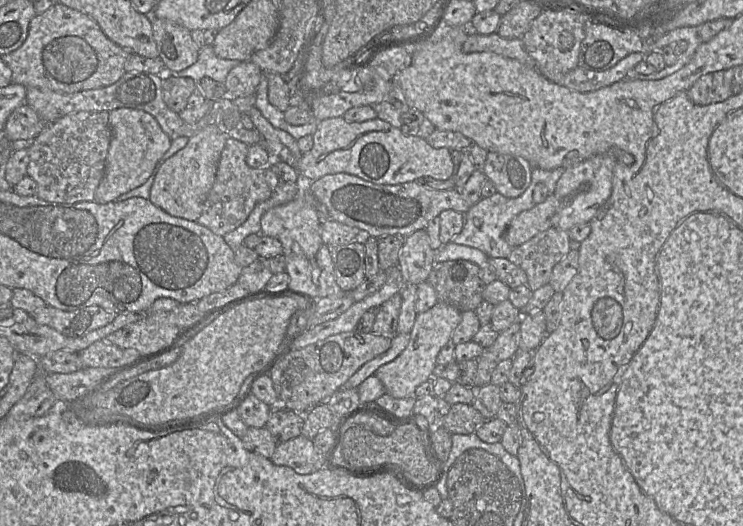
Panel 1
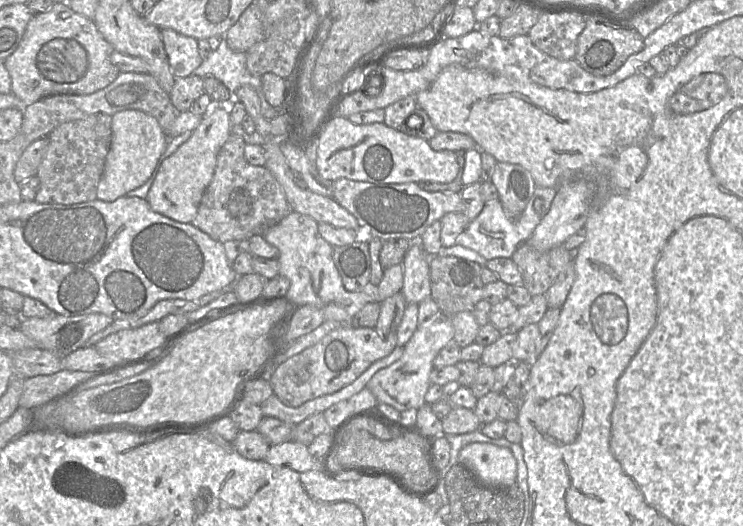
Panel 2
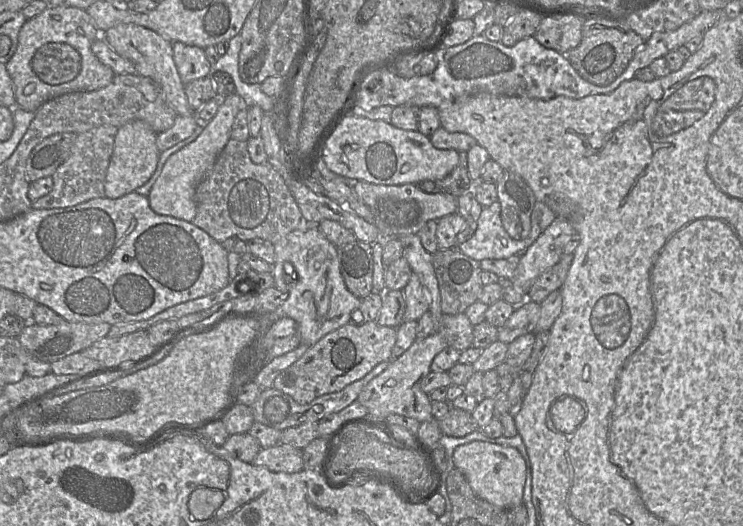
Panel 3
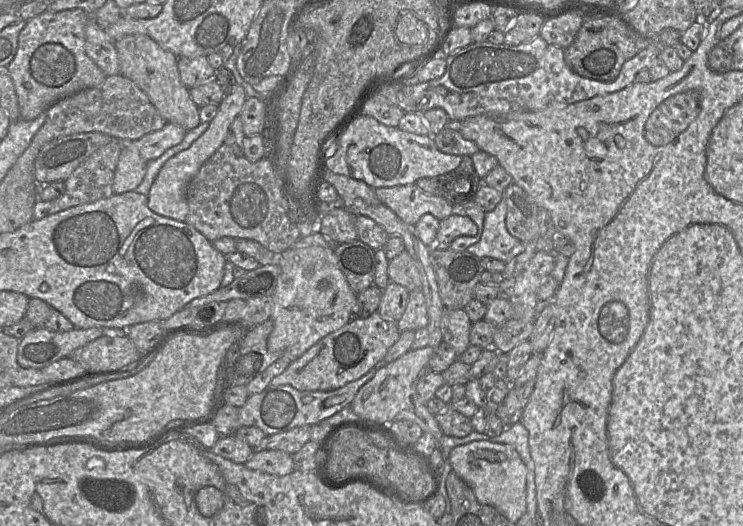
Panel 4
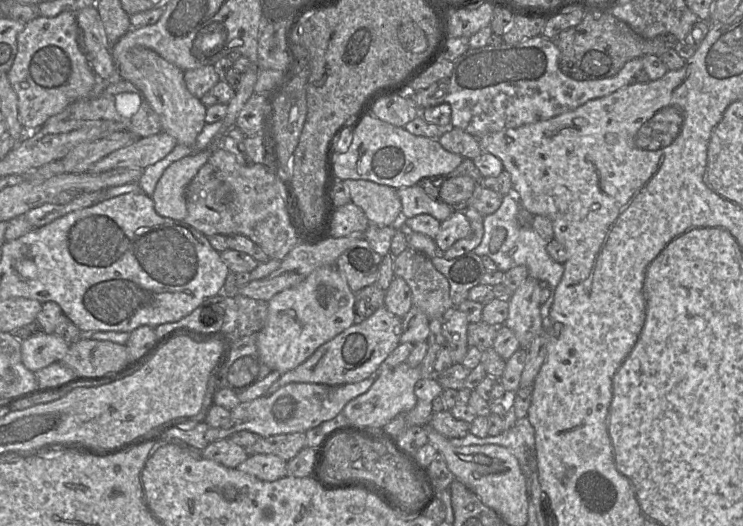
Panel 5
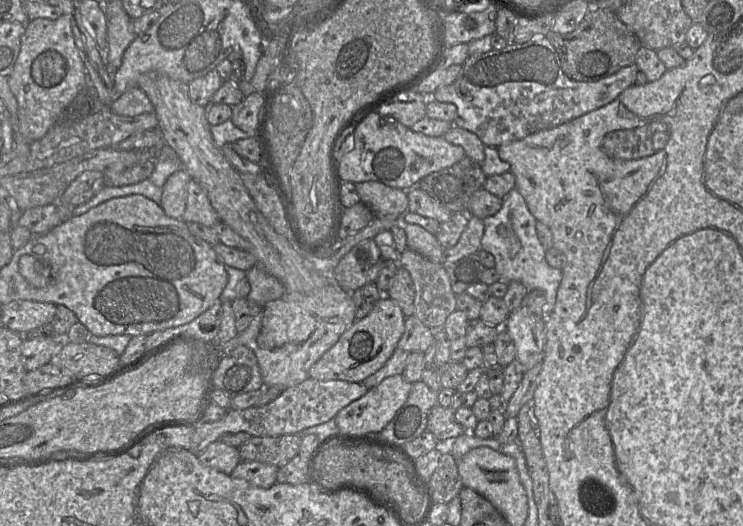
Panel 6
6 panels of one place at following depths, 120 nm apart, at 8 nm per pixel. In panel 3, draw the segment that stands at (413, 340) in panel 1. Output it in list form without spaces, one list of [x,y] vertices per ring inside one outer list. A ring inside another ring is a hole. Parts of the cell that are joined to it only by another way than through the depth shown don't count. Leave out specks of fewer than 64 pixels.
[[[438,330],[426,338],[416,339],[405,352],[403,352],[399,357],[390,360],[387,368],[371,379],[363,387],[356,400],[358,400],[359,403],[366,407],[368,410],[368,413],[366,414],[378,418],[386,419],[386,417],[390,414],[399,414],[402,416],[415,418],[420,423],[434,419],[431,412],[431,400],[429,394],[425,393],[421,389],[420,382],[431,371],[431,364],[434,357],[447,346],[449,346],[447,341]]]

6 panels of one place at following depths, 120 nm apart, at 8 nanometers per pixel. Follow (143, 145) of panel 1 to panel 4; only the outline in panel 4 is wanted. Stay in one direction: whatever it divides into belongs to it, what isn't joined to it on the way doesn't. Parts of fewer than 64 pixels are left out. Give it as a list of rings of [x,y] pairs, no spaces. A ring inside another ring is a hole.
[[[124,142],[114,172],[113,193],[122,194],[134,191],[146,174],[147,162],[144,161],[132,142]]]

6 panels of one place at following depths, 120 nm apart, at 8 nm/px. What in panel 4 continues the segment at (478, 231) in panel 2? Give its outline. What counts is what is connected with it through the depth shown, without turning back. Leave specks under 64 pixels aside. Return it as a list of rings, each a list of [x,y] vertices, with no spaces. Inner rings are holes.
[[[502,199],[496,208],[486,212],[479,242],[467,251],[479,258],[492,257],[505,263],[525,250],[525,244],[513,237],[506,227],[507,204]]]

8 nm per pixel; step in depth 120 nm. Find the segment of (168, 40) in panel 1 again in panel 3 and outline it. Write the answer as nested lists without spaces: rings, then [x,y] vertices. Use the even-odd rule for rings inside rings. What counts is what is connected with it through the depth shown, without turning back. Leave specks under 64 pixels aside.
[[[173,42],[172,47],[173,59],[183,84],[210,76],[213,72],[204,49],[182,42]]]

